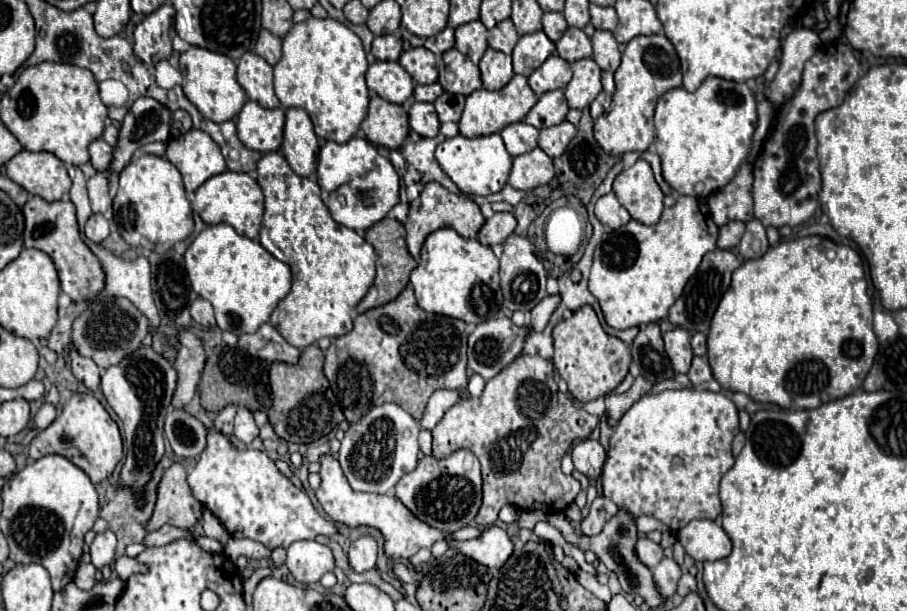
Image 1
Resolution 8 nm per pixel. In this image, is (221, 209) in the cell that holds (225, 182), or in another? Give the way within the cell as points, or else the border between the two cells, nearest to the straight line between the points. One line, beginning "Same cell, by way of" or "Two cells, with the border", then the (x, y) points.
Same cell, by way of (235, 205)

